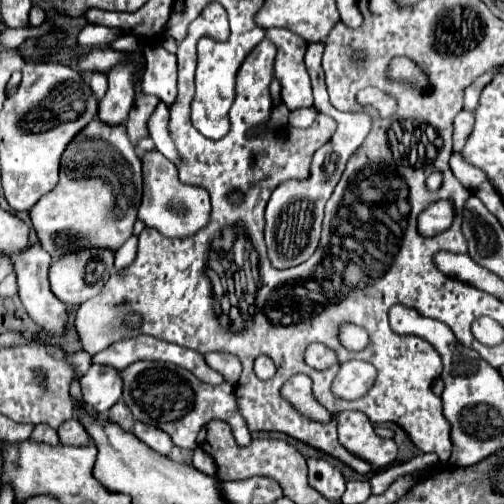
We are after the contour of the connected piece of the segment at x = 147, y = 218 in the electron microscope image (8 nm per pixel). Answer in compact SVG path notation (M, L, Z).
M157 150L143 156L143 202L139 206L139 220L143 220L145 226L159 230L163 236L189 236L207 224L209 210L209 194L203 188L181 184L173 162L157 154Z

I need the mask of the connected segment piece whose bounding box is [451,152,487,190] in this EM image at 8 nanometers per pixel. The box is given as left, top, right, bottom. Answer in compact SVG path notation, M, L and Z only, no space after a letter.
M453 154L451 156L451 170L457 176L457 180L467 188L467 190L475 190L481 182L485 182L485 174L481 170L477 170L475 166L469 166L467 162L463 162L461 154Z

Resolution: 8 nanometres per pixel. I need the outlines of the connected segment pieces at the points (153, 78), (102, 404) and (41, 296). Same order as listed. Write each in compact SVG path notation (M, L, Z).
M161 44L143 48L147 70L143 76L143 92L157 96L169 108L177 98L177 58Z
M91 362L89 370L81 376L83 400L99 414L105 414L121 398L121 372L107 364Z
M39 244L29 246L25 252L21 252L15 258L15 274L17 274L17 286L19 286L19 298L25 306L25 310L29 312L29 316L33 318L33 322L49 336L49 338L59 338L67 332L67 306L57 300L51 294L49 288L49 280L47 280L47 270L51 266L51 256L41 250Z

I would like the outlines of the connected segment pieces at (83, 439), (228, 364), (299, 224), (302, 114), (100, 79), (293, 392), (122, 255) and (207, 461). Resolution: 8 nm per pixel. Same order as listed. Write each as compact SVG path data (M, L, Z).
M77 418L63 422L57 432L59 432L61 444L67 444L67 446L87 446L89 444L89 434L85 432L85 428L81 426Z
M209 352L205 354L205 362L211 368L219 370L227 378L227 382L237 384L237 368L241 368L241 360L237 356L225 352Z
M309 44L307 54L305 54L305 64L307 72L311 76L314 106L323 114L333 118L337 122L337 132L327 144L327 150L317 150L311 160L311 174L305 180L291 178L281 182L267 204L265 210L265 242L267 242L267 252L269 260L275 268L291 268L301 262L305 262L319 244L319 234L321 234L321 222L323 222L323 208L325 202L329 200L335 184L339 182L347 158L361 146L363 140L369 134L372 119L365 112L344 113L335 109L329 100L323 68L321 68L321 56L323 56L323 44Z
M303 108L289 114L289 126L293 128L307 128L315 120L315 108Z
M93 74L89 86L91 86L95 98L101 100L105 96L105 92L107 92L107 76L105 74Z
M297 374L289 378L283 388L281 396L303 416L317 420L317 422L328 423L331 420L331 414L321 406L311 390L311 380L305 374Z
M133 234L133 236L123 244L123 248L117 250L117 254L115 254L115 270L121 272L121 270L129 268L129 266L133 264L135 254L137 254L137 236Z
M197 448L195 454L193 454L193 466L195 466L199 472L207 474L207 476L215 476L215 474L217 474L217 468L215 468L213 458L211 458L207 452L203 452L201 448Z

